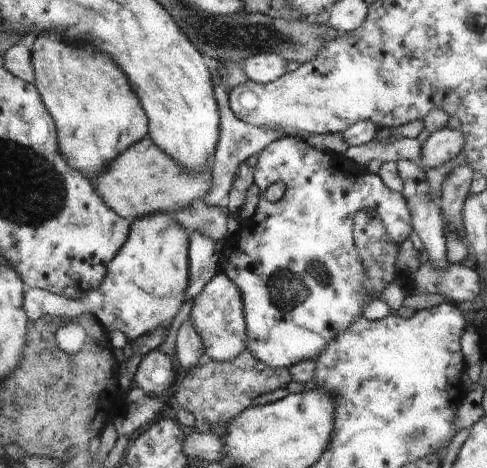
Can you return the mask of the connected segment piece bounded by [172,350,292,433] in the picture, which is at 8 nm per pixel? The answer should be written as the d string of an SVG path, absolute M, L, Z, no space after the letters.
M247 350L231 361L214 361L209 365L187 372L172 393L176 406L188 408L197 416L196 430L203 433L216 432L218 426L230 424L232 418L251 407L255 398L276 389L286 389L292 381L289 368L272 368L256 360Z

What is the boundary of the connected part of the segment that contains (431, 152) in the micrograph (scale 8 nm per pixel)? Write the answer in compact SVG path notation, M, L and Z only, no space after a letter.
M448 127L441 128L430 134L421 145L422 168L438 168L463 152L466 137L461 130Z

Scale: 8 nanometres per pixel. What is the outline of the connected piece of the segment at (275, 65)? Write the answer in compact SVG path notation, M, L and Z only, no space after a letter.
M270 52L247 56L247 59L240 65L248 80L269 83L279 79L288 71L287 64L287 60L283 60L282 56Z

